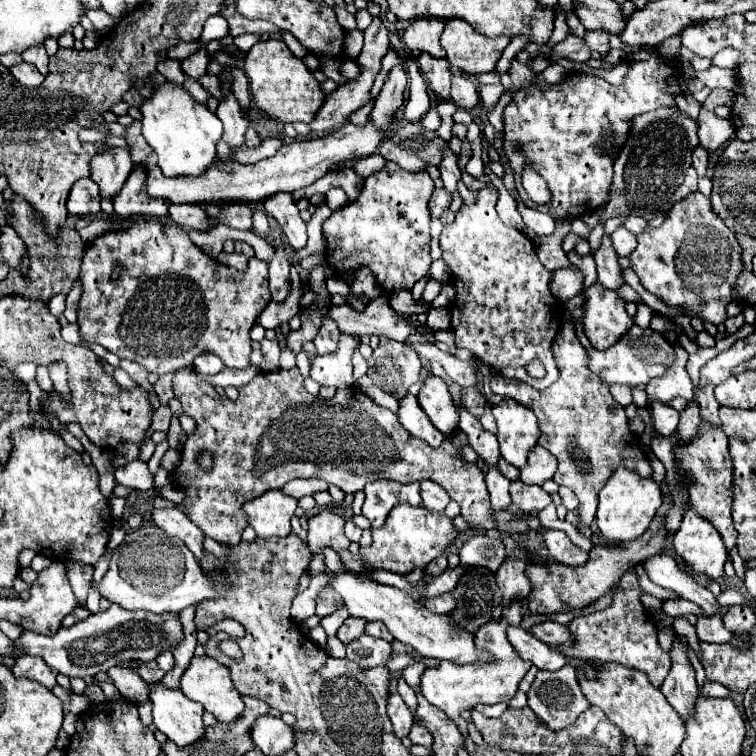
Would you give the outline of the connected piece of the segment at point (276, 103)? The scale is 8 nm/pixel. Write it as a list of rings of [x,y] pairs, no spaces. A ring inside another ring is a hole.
[[[277,38],[257,42],[245,54],[243,70],[249,78],[249,92],[253,96],[255,106],[267,112],[275,120],[309,124],[325,100],[325,94],[321,92],[319,82],[307,70],[303,60],[293,56],[293,52],[285,46],[285,42]]]

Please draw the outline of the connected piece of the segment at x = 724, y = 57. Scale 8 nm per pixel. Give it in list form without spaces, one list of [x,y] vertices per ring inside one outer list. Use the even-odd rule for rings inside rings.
[[[725,48],[725,50],[721,50],[715,58],[713,58],[713,66],[717,66],[717,68],[735,68],[737,66],[737,58],[739,58],[739,54],[737,54],[737,50],[733,50],[733,48]]]

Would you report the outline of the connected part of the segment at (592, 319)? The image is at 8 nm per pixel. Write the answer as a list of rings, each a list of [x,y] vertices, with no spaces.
[[[593,282],[591,286],[587,286],[583,290],[583,298],[585,298],[585,304],[583,304],[583,328],[585,328],[585,334],[587,334],[593,348],[605,350],[605,348],[613,346],[633,326],[633,318],[625,310],[625,300],[619,298],[617,292],[607,290],[599,282]]]

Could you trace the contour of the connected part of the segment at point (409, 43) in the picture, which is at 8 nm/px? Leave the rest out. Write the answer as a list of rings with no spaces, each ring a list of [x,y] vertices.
[[[421,18],[409,24],[403,32],[403,44],[409,50],[423,50],[435,58],[445,58],[443,48],[439,44],[441,32],[443,32],[445,22],[439,18]]]

